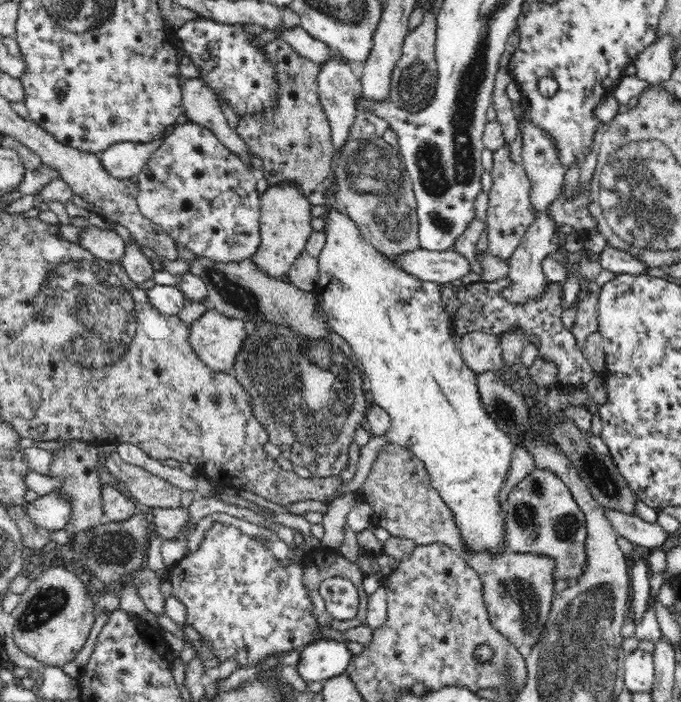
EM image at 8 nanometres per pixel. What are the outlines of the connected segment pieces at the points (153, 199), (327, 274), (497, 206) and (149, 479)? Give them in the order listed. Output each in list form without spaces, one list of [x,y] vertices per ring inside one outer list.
[[[192,122],[174,128],[150,155],[138,180],[137,205],[141,213],[195,256],[218,262],[240,262],[250,259],[258,250],[261,194],[256,189],[256,179],[250,166],[228,150],[210,129]]]
[[[326,61],[320,65],[323,67],[317,78],[317,89],[331,127],[334,160],[332,160],[332,172],[328,176],[330,177],[328,190],[324,194],[325,211],[320,216],[324,221],[323,233],[326,235],[326,242],[317,258],[319,266],[317,291],[330,327],[348,342],[352,353],[362,365],[371,405],[383,408],[391,418],[388,432],[382,436],[371,436],[365,447],[360,449],[357,471],[353,479],[342,484],[335,495],[326,498],[323,503],[327,507],[329,502],[338,496],[357,493],[377,460],[380,448],[384,444],[399,444],[411,450],[424,464],[431,485],[452,510],[454,523],[460,531],[466,553],[470,555],[486,553],[490,557],[503,555],[509,552],[508,544],[505,544],[507,507],[505,503],[500,503],[498,496],[511,469],[511,456],[516,440],[500,430],[499,425],[482,405],[478,374],[464,363],[459,340],[454,333],[456,330],[454,318],[442,302],[442,289],[446,288],[445,284],[420,280],[387,259],[367,241],[367,238],[364,238],[356,222],[335,205],[335,192],[338,188],[335,181],[337,156],[350,140],[350,129],[356,120],[355,100],[360,97],[360,79],[342,61]]]
[[[505,144],[493,153],[493,167],[490,173],[492,189],[484,218],[487,223],[488,250],[498,258],[508,260],[522,242],[524,233],[537,219],[539,212],[530,200],[531,182],[526,169],[521,160],[520,162],[512,160],[510,144]]]
[[[117,453],[106,455],[105,464],[108,471],[123,481],[130,494],[144,506],[153,509],[180,507],[183,490],[167,480],[144,468],[124,462]]]

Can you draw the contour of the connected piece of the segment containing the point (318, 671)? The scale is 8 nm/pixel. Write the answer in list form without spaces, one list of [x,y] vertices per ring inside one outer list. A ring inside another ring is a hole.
[[[320,639],[301,650],[296,670],[307,684],[324,682],[347,672],[352,656],[342,639]]]

